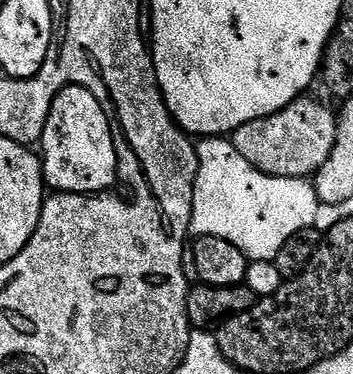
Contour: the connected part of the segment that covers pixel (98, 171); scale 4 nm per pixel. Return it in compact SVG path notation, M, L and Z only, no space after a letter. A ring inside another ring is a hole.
M68 85L51 102L50 116L41 127L41 166L44 183L54 192L65 194L105 193L116 183L112 170L115 131L112 118L105 105L94 96L91 87ZM112 185L112 186L111 186Z

